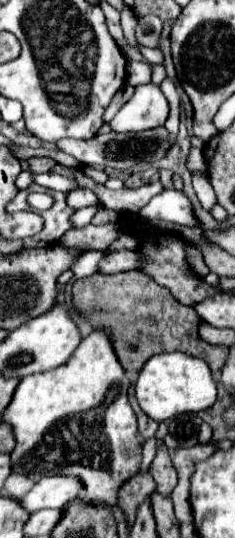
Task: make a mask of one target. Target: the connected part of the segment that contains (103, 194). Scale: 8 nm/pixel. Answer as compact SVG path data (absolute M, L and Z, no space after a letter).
M75 171L75 179L85 189L95 191L95 195L103 201L103 207L119 211L119 213L133 213L133 215L137 215L149 203L149 199L163 189L163 185L159 181L151 181L149 185L139 187L139 189L127 189L127 187L123 187L119 191L111 191L105 185L95 183L91 177L83 175L83 171Z

